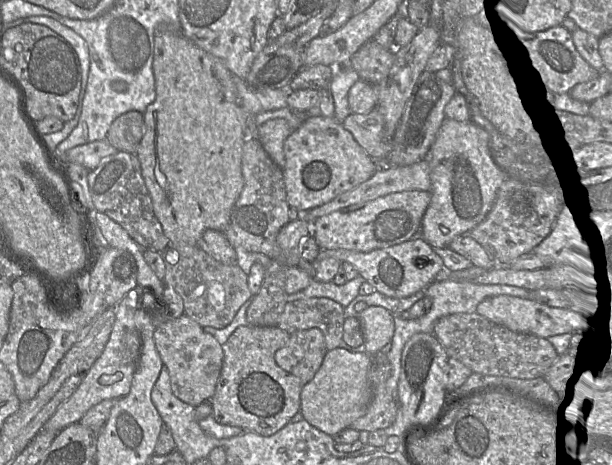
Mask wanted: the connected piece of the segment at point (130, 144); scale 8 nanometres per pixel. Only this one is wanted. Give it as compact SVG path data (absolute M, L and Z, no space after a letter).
M130 110L118 116L110 125L107 140L118 151L135 154L145 131L143 113Z

